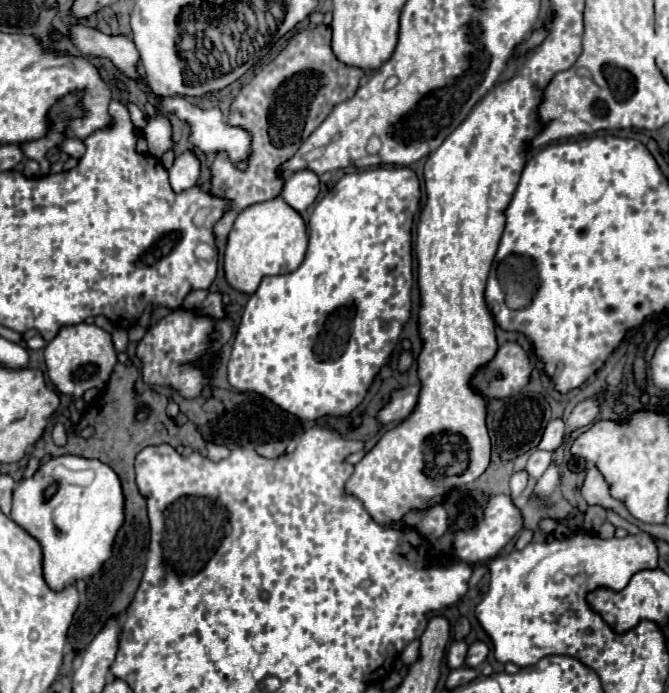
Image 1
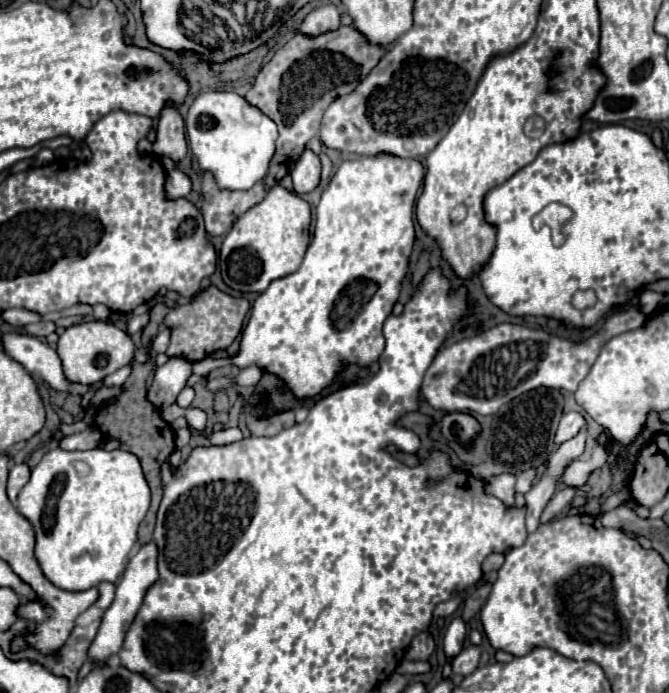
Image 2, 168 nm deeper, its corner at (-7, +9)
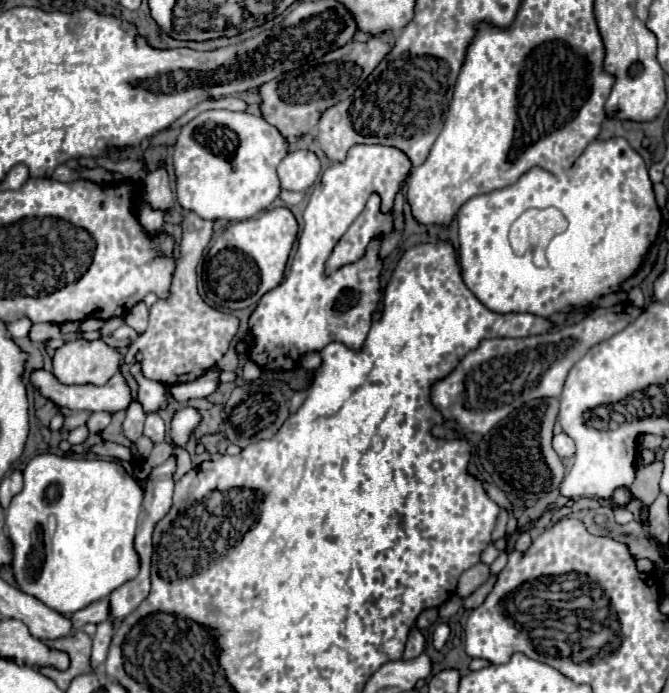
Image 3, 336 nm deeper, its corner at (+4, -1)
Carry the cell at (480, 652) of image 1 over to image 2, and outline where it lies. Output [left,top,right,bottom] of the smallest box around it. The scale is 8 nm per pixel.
[451,646,481,676]

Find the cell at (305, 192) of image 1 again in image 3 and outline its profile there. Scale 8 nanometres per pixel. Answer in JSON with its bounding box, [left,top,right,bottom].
[278,150,320,190]

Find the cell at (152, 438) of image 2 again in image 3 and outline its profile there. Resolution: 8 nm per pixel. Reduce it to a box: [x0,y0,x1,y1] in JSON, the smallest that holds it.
[100,412,132,448]

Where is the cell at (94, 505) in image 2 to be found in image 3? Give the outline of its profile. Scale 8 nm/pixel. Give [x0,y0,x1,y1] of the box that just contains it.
[6,454,142,614]

